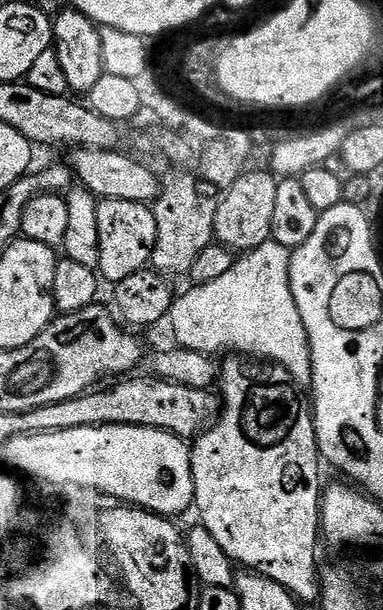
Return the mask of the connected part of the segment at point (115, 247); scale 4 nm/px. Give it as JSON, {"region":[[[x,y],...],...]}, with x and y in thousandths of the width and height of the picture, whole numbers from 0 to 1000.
{"region":[[[264,326],[256,331],[256,408],[264,459],[300,467],[329,461],[339,448],[379,443],[394,433],[407,400],[407,364],[394,338],[360,330],[298,330]]]}

